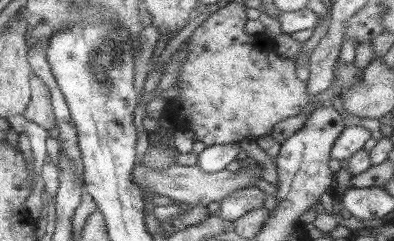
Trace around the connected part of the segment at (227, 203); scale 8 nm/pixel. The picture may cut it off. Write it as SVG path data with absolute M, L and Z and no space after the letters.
M249 185L221 199L217 214L223 221L234 223L237 218L247 214L251 209L263 207L264 201L265 192L255 185Z

